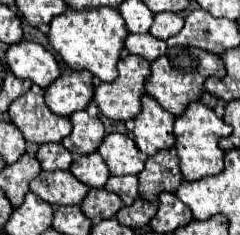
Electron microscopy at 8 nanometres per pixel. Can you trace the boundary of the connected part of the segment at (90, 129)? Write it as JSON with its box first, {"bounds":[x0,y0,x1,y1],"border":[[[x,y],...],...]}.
{"bounds":[61,111,105,155],"border":[[[75,111],[69,119],[73,131],[61,141],[61,145],[73,155],[93,153],[105,137],[103,123],[97,117],[89,117],[87,111]]]}

